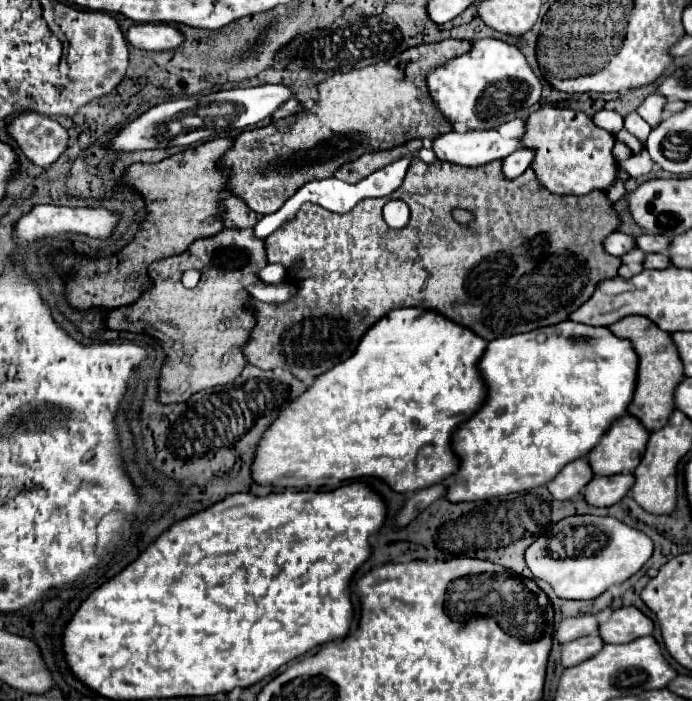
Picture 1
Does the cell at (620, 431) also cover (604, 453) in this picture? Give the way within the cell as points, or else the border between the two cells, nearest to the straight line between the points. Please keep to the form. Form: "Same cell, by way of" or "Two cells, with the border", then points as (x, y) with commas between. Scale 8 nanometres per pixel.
Same cell, by way of (610, 447)

